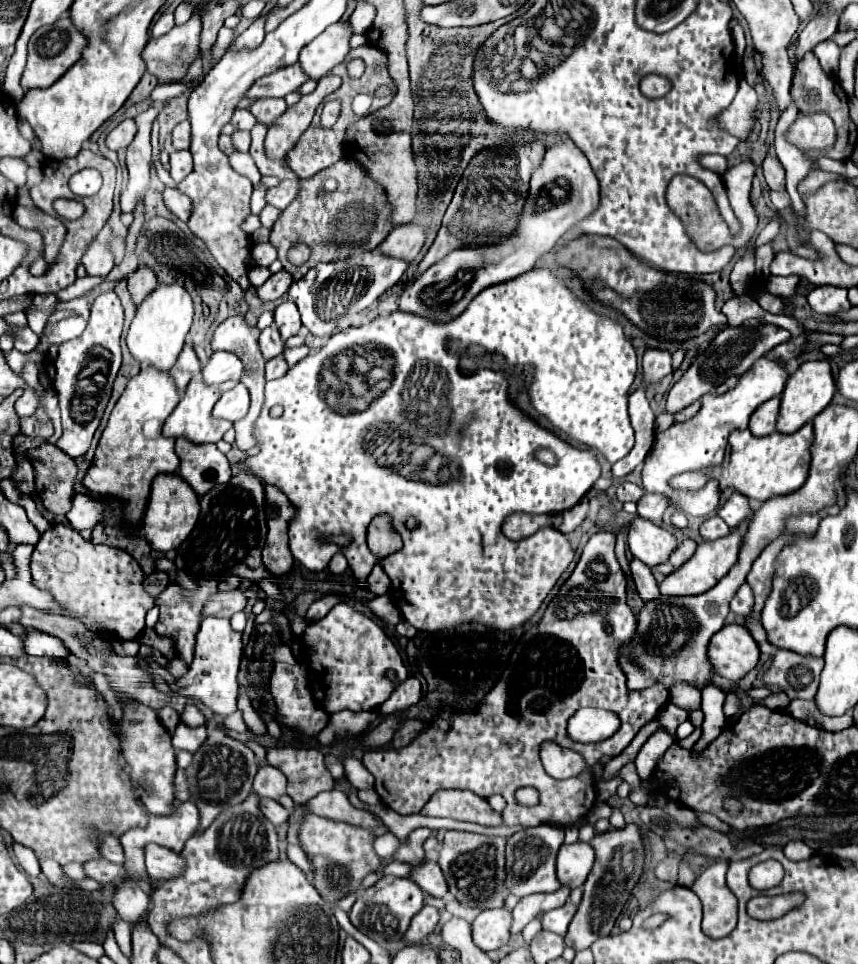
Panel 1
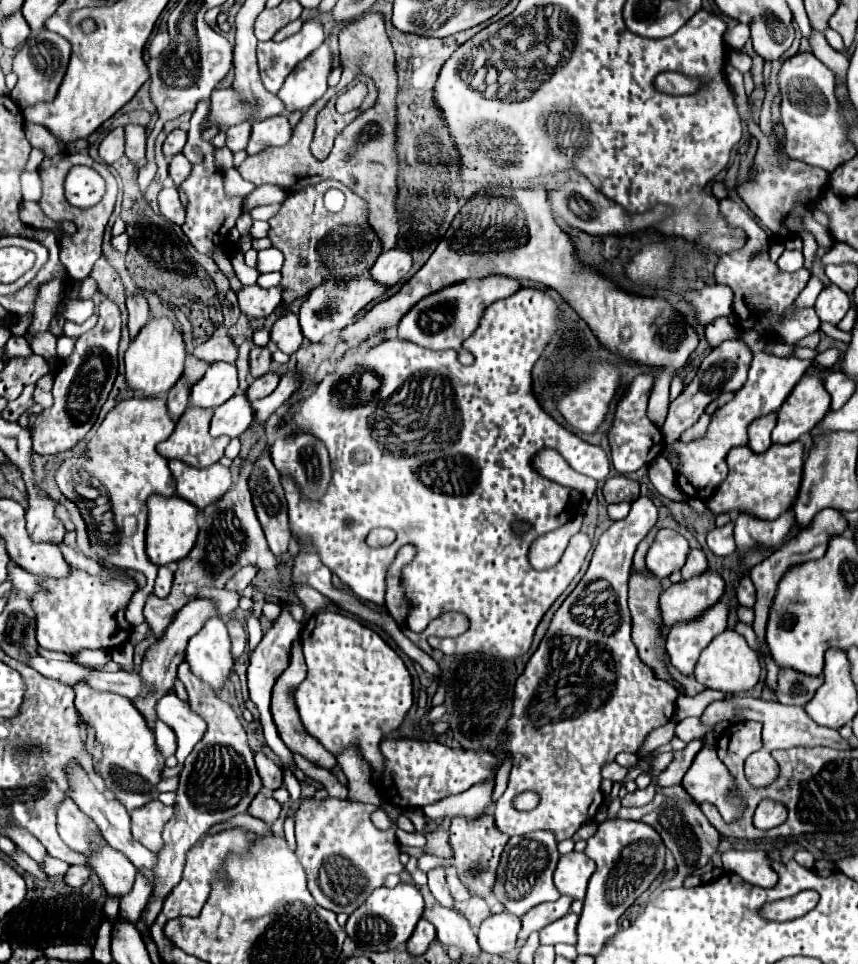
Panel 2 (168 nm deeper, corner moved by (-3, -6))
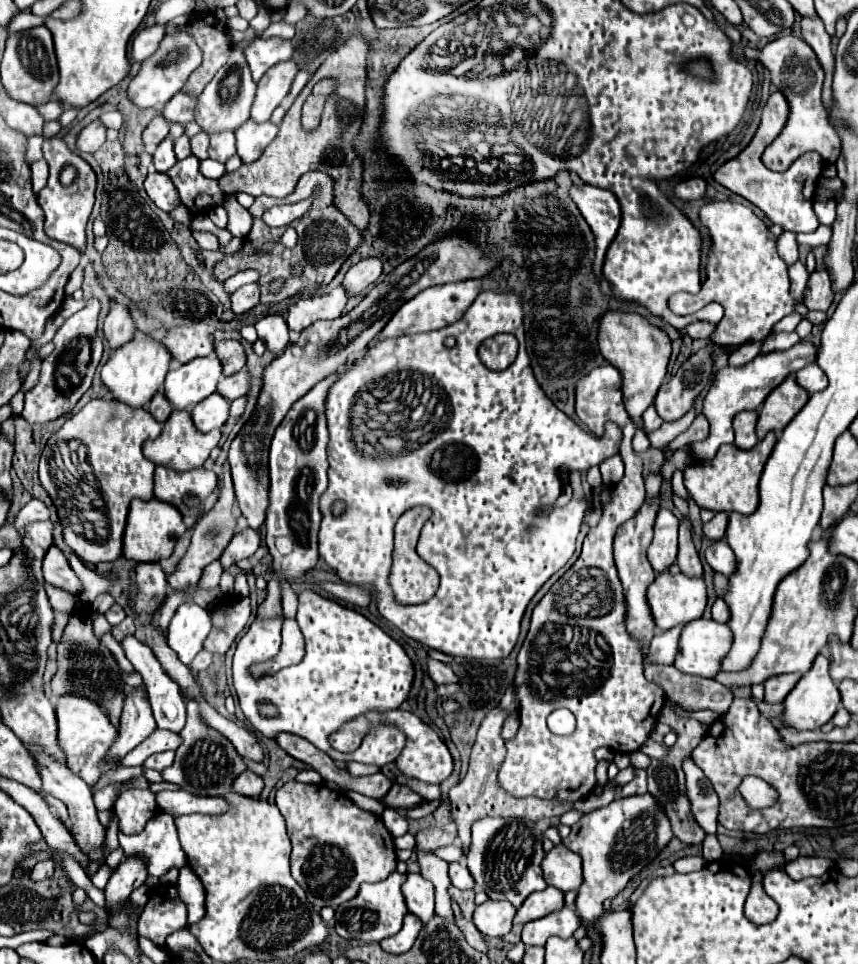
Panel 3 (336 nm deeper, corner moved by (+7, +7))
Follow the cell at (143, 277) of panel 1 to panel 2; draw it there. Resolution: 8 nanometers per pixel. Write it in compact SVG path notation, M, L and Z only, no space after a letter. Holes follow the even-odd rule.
M142 294L128 298L126 308L128 308L128 332L130 332L130 340L134 340L138 336L138 332L144 328L144 324L148 322L150 308Z

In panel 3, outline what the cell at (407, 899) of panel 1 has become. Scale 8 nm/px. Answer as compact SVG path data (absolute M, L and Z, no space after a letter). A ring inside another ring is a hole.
M392 871L384 881L380 883L362 883L358 889L358 895L350 901L342 903L336 909L336 925L334 931L344 939L360 939L360 941L382 941L384 937L396 935L402 927L402 919L408 913L406 903L402 899L402 883L406 881L406 875Z

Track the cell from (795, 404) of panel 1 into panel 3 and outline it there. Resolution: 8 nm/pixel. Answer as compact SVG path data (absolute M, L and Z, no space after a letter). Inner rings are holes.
M788 375L764 401L760 415L758 415L758 425L756 433L758 437L764 437L768 431L780 433L792 419L794 415L806 405L808 401L808 391L804 391L794 375Z

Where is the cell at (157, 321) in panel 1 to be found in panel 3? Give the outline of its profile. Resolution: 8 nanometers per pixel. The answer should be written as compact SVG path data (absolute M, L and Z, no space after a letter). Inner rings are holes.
M152 337L132 339L110 355L108 363L102 367L102 381L118 401L130 407L144 407L152 399L152 395L162 387L170 361L172 361L172 355L162 341Z

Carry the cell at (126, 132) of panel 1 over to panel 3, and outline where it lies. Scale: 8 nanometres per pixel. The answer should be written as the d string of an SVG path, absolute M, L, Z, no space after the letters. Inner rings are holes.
M100 119L86 125L78 135L78 147L80 151L86 151L86 153L98 151L104 145L104 141L106 141L106 127Z

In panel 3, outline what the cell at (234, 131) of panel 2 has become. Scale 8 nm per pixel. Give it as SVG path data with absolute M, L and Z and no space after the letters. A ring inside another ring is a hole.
M220 131L210 135L210 151L208 151L210 159L224 163L234 153L236 153L236 139L232 131Z

